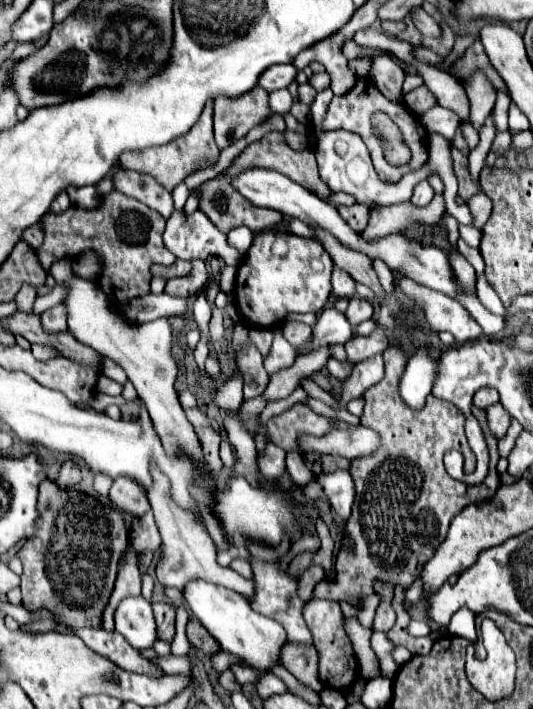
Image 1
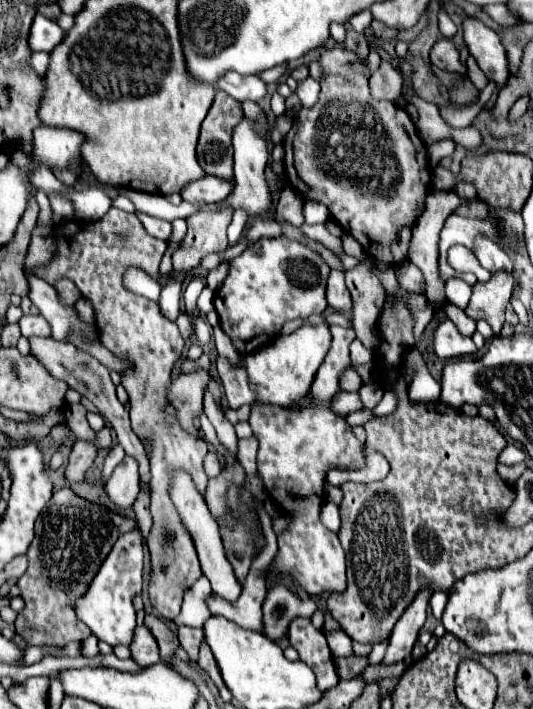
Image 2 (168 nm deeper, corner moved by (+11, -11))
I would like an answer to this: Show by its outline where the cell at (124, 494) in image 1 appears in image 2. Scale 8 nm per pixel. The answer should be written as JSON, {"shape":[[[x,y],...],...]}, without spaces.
{"shape":[[[124,457],[124,461],[114,469],[112,477],[106,483],[106,493],[114,505],[120,509],[128,509],[134,505],[140,487],[138,487],[138,463],[132,457]]]}

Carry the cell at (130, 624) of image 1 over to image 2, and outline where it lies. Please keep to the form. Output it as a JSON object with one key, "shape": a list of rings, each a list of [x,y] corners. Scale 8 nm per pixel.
{"shape":[[[140,529],[120,535],[106,561],[102,563],[96,579],[90,583],[86,595],[76,603],[78,619],[84,621],[100,641],[112,647],[132,643],[132,635],[136,629],[136,611],[132,607],[132,597],[138,595],[142,589],[142,563],[144,547]]]}

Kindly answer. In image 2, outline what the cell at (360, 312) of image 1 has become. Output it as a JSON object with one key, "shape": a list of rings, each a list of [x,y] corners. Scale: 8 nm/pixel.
{"shape":[[[332,325],[332,347],[320,365],[316,379],[312,383],[312,395],[316,399],[316,407],[290,411],[282,407],[272,407],[264,403],[252,405],[250,425],[254,435],[260,441],[258,449],[258,471],[264,479],[268,495],[276,501],[276,505],[290,513],[294,519],[290,529],[278,535],[278,553],[272,561],[270,571],[288,573],[300,581],[300,585],[310,593],[332,593],[344,591],[346,587],[346,559],[340,547],[338,535],[328,531],[320,523],[320,505],[326,499],[322,491],[322,483],[326,471],[332,467],[360,469],[364,465],[362,443],[352,435],[352,427],[344,421],[344,417],[332,413],[328,403],[332,395],[340,391],[338,375],[350,365],[350,343],[356,339],[352,327]]]}

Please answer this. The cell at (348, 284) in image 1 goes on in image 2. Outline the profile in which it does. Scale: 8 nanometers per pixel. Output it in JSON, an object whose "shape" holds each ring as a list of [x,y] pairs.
{"shape":[[[330,271],[328,287],[326,287],[326,299],[328,299],[328,305],[334,311],[340,311],[340,313],[350,313],[352,311],[350,293],[344,285],[344,275],[340,271]]]}

